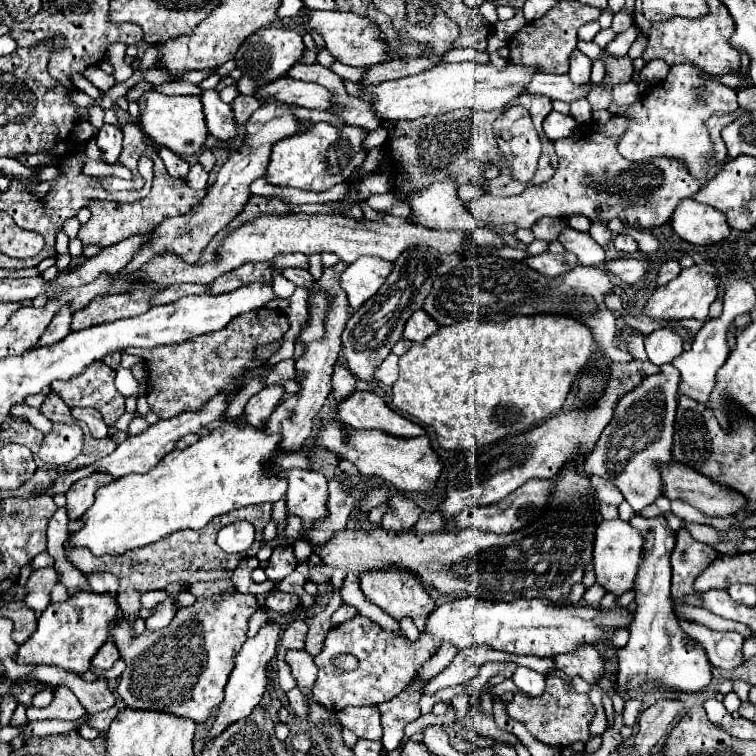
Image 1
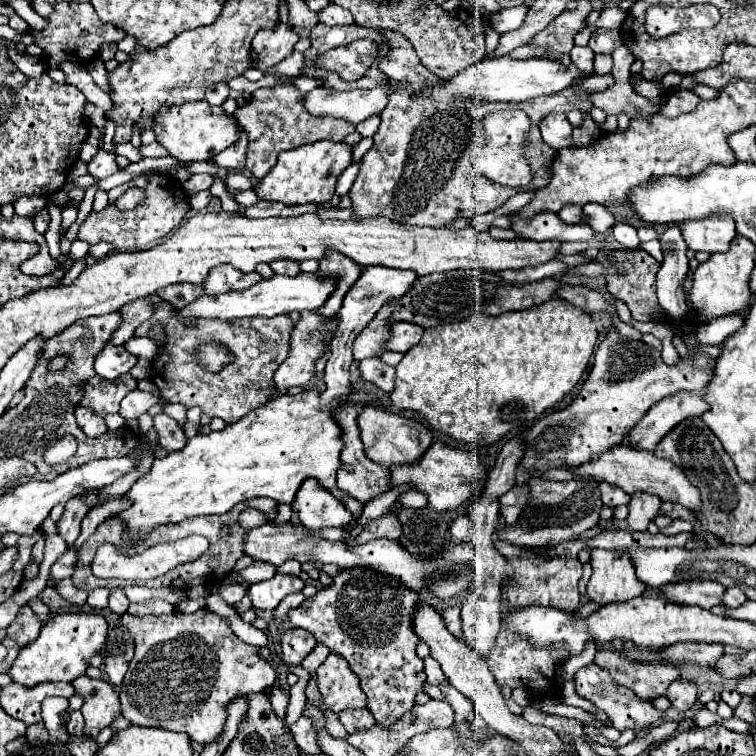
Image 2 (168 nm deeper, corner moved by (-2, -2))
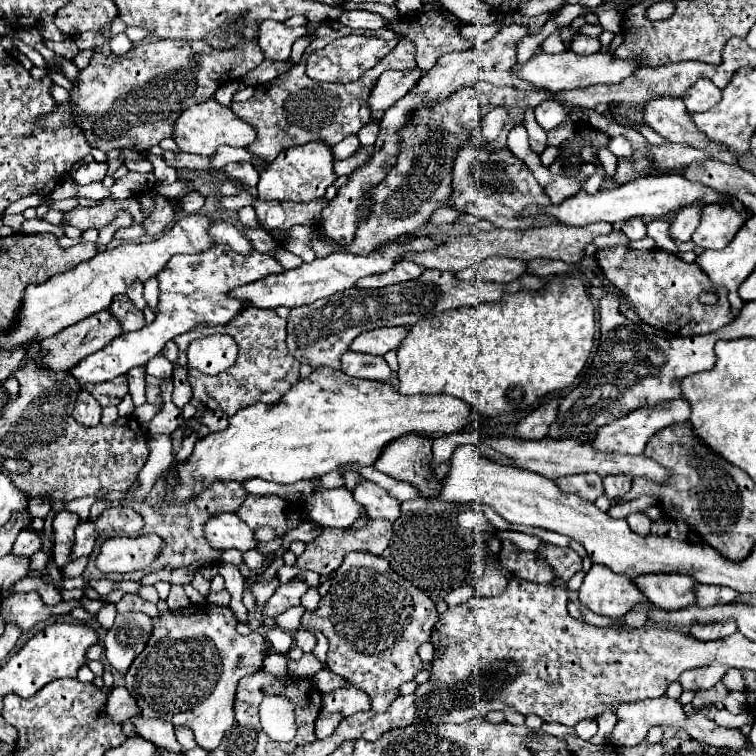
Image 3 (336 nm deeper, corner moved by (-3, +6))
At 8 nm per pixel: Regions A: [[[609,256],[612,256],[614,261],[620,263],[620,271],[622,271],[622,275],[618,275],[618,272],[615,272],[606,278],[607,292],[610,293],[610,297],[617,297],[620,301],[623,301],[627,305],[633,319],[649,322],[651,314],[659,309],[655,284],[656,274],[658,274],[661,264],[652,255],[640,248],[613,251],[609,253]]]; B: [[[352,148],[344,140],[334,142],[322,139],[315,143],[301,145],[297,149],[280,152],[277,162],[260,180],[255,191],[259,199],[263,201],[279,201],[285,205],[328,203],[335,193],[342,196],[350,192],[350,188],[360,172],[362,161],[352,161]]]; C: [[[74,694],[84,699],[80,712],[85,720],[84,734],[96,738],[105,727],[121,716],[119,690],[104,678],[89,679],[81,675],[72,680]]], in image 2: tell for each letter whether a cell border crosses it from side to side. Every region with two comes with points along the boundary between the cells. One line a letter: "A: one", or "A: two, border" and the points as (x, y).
A: one
B: two, border (352, 161), (337, 177), (335, 192)
C: one

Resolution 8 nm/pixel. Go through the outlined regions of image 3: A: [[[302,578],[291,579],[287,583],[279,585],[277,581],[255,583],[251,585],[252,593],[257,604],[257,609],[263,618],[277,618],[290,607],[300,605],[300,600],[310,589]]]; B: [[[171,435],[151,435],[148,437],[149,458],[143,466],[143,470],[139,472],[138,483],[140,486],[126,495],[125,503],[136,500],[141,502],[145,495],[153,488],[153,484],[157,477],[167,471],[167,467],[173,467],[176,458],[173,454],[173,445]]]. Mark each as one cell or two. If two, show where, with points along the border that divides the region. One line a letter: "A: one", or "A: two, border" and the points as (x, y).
A: two, border (280, 585), (270, 597), (259, 609)
B: one

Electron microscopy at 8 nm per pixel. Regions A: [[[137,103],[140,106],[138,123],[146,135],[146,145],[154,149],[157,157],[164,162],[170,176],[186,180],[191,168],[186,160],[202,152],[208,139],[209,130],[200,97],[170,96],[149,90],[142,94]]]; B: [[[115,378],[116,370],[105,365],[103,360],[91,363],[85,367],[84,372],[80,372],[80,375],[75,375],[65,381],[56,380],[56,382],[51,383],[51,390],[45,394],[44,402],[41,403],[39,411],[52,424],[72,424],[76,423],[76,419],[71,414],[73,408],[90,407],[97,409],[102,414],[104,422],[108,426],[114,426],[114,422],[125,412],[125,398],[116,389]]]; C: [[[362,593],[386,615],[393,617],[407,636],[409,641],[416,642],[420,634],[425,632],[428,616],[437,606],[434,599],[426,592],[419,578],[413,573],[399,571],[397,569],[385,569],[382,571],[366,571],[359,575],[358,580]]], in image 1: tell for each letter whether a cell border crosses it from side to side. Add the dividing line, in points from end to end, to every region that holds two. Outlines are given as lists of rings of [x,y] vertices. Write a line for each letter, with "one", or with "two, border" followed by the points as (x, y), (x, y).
A: two, border (144, 132), (156, 143), (166, 146), (175, 154), (186, 159)
B: two, border (50, 391), (54, 391), (71, 409)
C: two, border (399, 622), (404, 617), (409, 618), (420, 633)

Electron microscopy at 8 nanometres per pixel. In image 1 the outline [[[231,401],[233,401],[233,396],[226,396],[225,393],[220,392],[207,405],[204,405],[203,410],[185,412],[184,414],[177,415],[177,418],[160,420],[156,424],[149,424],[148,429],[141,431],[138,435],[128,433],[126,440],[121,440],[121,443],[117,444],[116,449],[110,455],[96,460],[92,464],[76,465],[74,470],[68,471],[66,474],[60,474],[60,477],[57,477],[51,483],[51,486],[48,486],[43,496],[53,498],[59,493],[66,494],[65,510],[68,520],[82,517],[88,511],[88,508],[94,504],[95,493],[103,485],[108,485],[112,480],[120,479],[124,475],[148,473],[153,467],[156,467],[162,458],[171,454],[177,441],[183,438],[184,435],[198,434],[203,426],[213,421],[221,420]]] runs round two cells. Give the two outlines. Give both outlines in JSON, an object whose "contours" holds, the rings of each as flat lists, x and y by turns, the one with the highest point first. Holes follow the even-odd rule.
{"contours":[[[220,392,219,395,215,395,207,405,204,405,203,410,193,412,185,412,184,414,177,415,177,418,160,420,156,424,149,424,146,431,141,431,138,435,132,435,128,433,126,440,121,440,121,443,117,444,114,452,104,457,103,459,96,460,92,464,76,465,76,468,72,471,66,472,66,474,60,474,55,481,48,486,46,493,43,496,53,498,59,493,66,494,70,487,74,485,78,480,92,475,92,473,105,472,112,475,113,480,120,479,124,475,128,474,146,474,151,471,153,467,156,467,157,463,162,460,166,455,171,454,172,450,180,438,183,438,187,434,198,434,203,426,212,423,213,421,221,420,228,405,233,401,233,396,226,396,225,393]],[[105,472,92,473,84,479,78,480,66,493,65,510,68,520,82,517,88,508,94,504,95,493,103,485,108,485,113,480,112,475]]]}

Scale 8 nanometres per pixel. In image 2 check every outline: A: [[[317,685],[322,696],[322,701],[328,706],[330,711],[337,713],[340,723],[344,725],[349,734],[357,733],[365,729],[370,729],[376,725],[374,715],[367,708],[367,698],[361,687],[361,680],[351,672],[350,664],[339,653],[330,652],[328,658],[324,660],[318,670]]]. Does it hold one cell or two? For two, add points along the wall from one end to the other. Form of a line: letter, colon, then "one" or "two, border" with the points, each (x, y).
A: two, border (366, 708), (345, 708), (337, 713)

